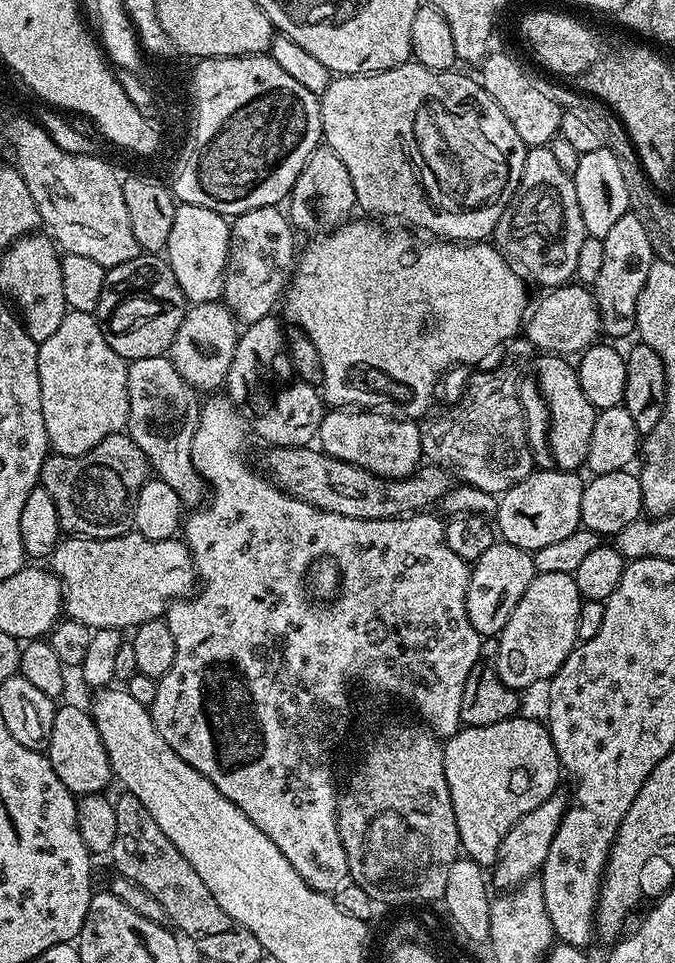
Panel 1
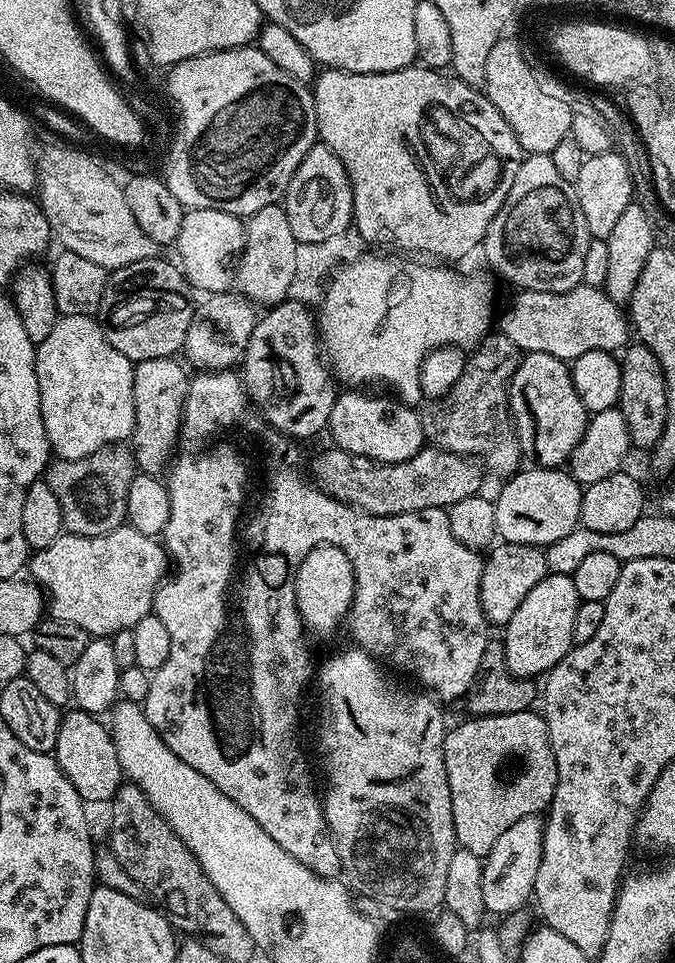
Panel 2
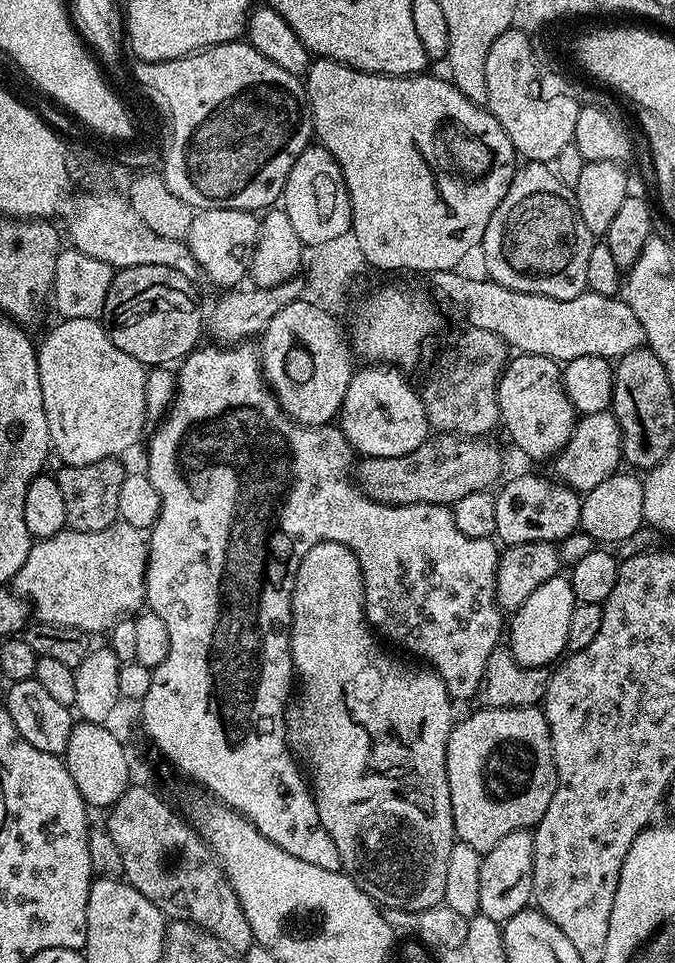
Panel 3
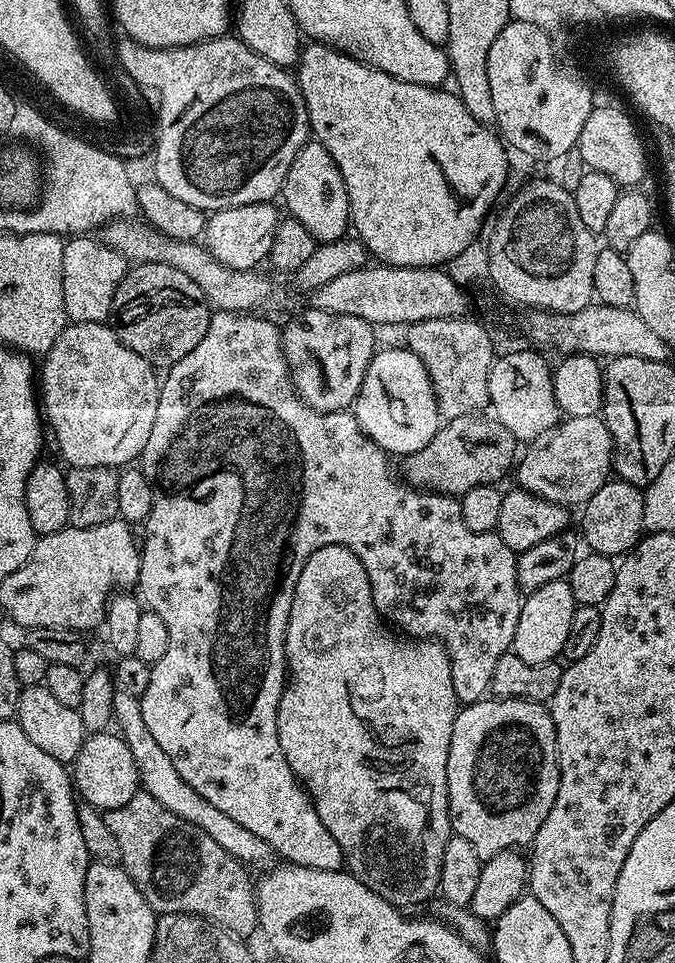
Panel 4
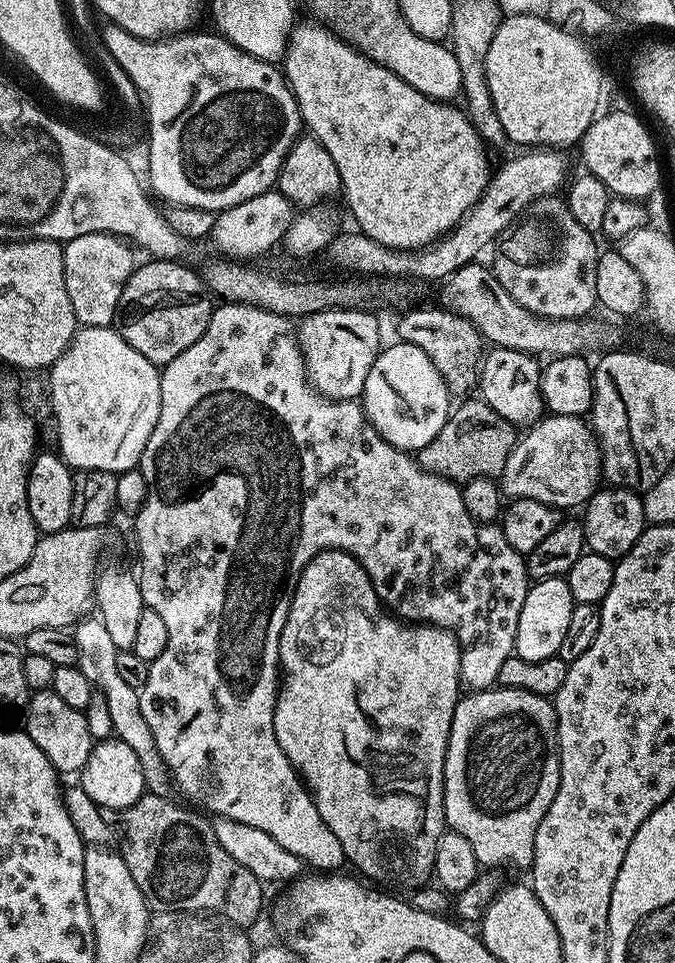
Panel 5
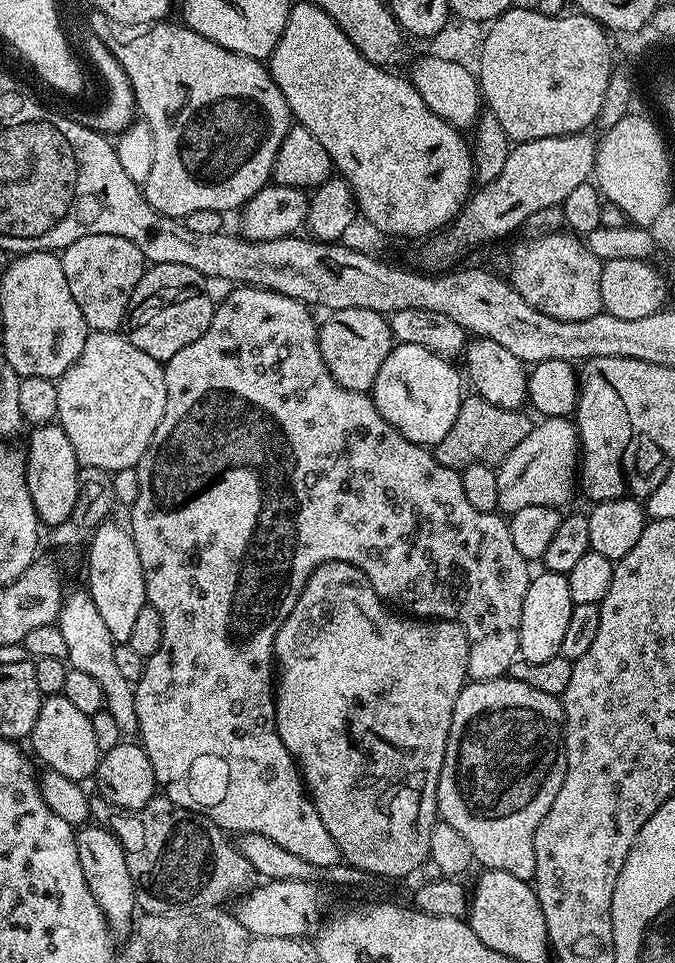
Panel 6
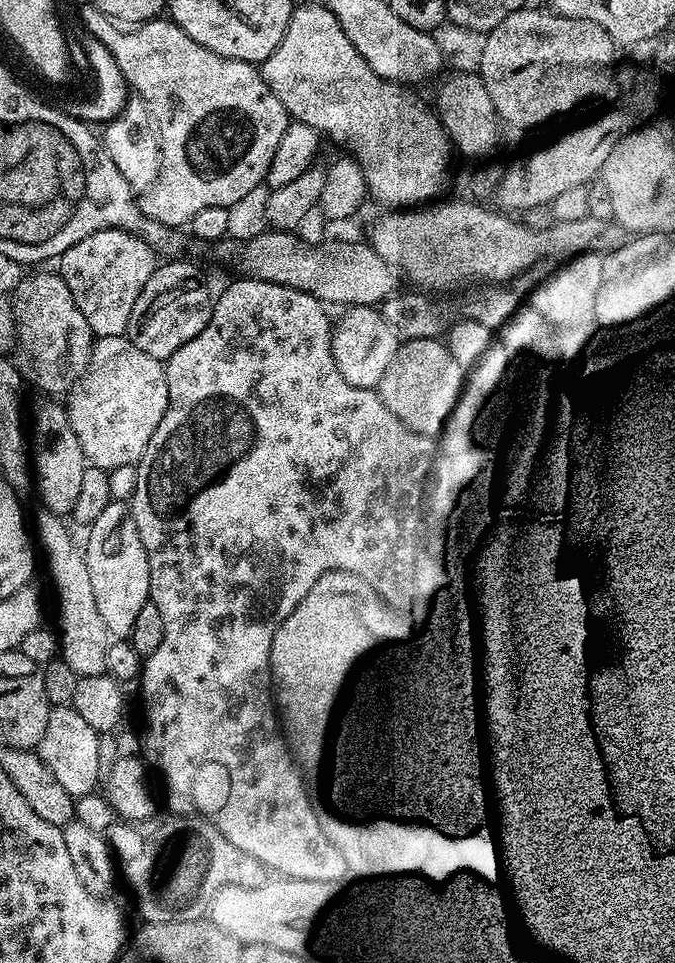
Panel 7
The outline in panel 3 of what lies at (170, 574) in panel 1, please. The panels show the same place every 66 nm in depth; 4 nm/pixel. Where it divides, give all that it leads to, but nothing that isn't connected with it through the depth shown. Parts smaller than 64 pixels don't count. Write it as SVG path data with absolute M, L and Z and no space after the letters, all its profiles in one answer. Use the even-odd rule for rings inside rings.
M117 522L106 526L106 530L65 530L35 541L30 554L26 554L26 562L22 562L22 570L10 581L10 587L28 601L39 623L74 626L89 634L107 633L119 620L141 611L147 569L145 533Z

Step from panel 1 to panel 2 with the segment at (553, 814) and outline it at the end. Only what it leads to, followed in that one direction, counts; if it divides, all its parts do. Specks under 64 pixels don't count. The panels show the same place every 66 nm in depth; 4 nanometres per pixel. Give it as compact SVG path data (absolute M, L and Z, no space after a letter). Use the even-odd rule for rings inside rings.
M527 816L514 822L494 842L488 855L483 857L482 902L486 902L486 913L505 918L519 912L524 903L533 899L534 878L538 878L538 862L542 862L544 820L540 816Z

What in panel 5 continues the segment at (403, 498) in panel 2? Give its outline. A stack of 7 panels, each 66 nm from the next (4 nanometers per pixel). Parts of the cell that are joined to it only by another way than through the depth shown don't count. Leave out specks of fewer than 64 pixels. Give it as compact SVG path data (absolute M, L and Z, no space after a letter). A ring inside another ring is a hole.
M483 398L465 399L455 405L446 426L438 430L434 442L420 449L420 465L428 472L444 476L448 480L463 482L479 476L499 478L503 467L518 441L517 425L511 424L502 414L498 414Z

